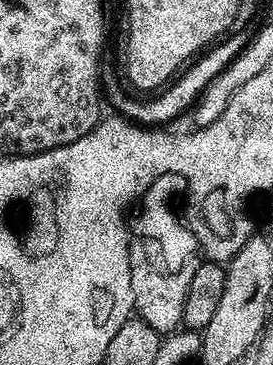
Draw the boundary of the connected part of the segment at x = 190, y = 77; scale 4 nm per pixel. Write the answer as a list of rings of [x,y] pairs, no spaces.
[[[240,33],[238,35],[231,34],[210,50],[207,50],[202,56],[199,56],[190,66],[188,72],[185,71],[174,81],[171,82],[159,95],[151,96],[146,102],[135,101],[123,89],[123,80],[119,75],[120,69],[116,67],[115,61],[104,55],[98,62],[98,78],[99,86],[103,96],[117,110],[117,114],[124,116],[142,125],[164,125],[166,121],[170,121],[187,111],[195,104],[195,101],[201,96],[206,87],[211,83],[212,77],[216,77],[219,73],[235,58],[235,56],[245,47],[247,34]]]

